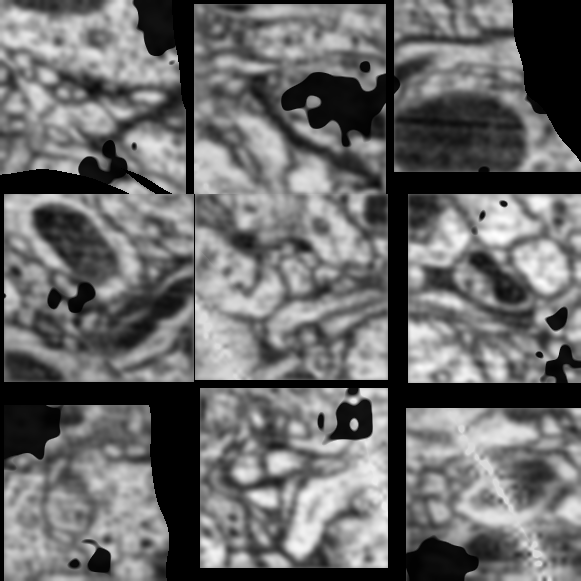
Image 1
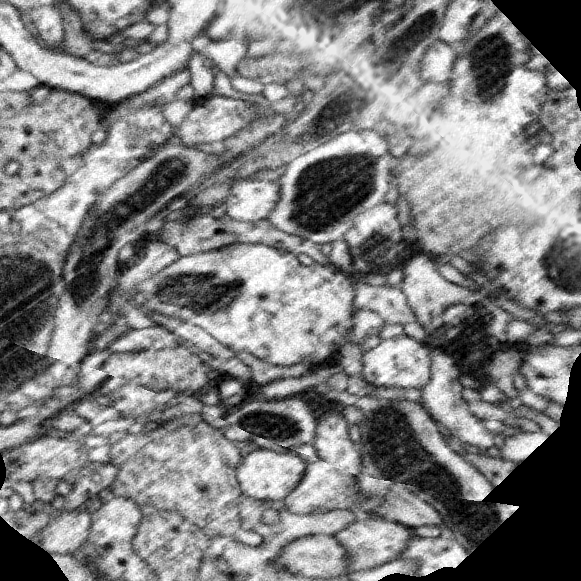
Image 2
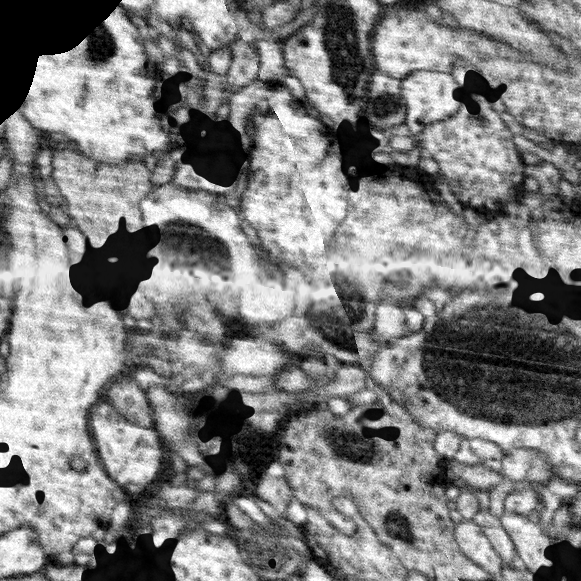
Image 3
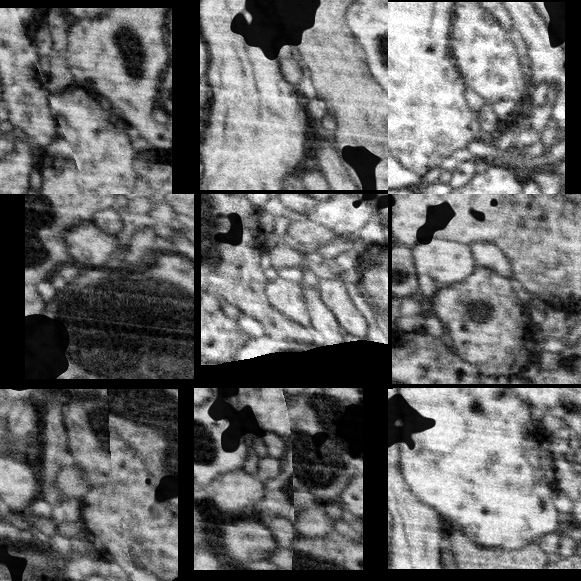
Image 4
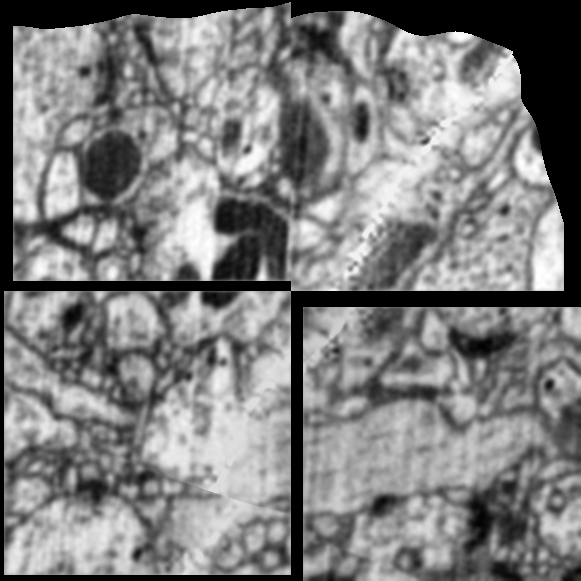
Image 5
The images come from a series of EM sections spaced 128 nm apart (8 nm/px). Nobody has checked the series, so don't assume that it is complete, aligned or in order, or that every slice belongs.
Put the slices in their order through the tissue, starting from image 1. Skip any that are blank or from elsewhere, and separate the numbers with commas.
1, 2, 3, 4, 5

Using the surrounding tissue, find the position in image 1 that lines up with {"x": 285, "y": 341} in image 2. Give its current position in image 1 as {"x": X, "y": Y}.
{"x": 438, "y": 335}

